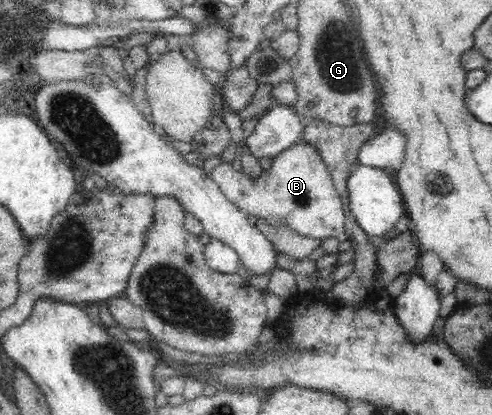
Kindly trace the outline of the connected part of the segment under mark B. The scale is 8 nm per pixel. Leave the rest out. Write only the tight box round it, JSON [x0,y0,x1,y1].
[211,138,347,241]

